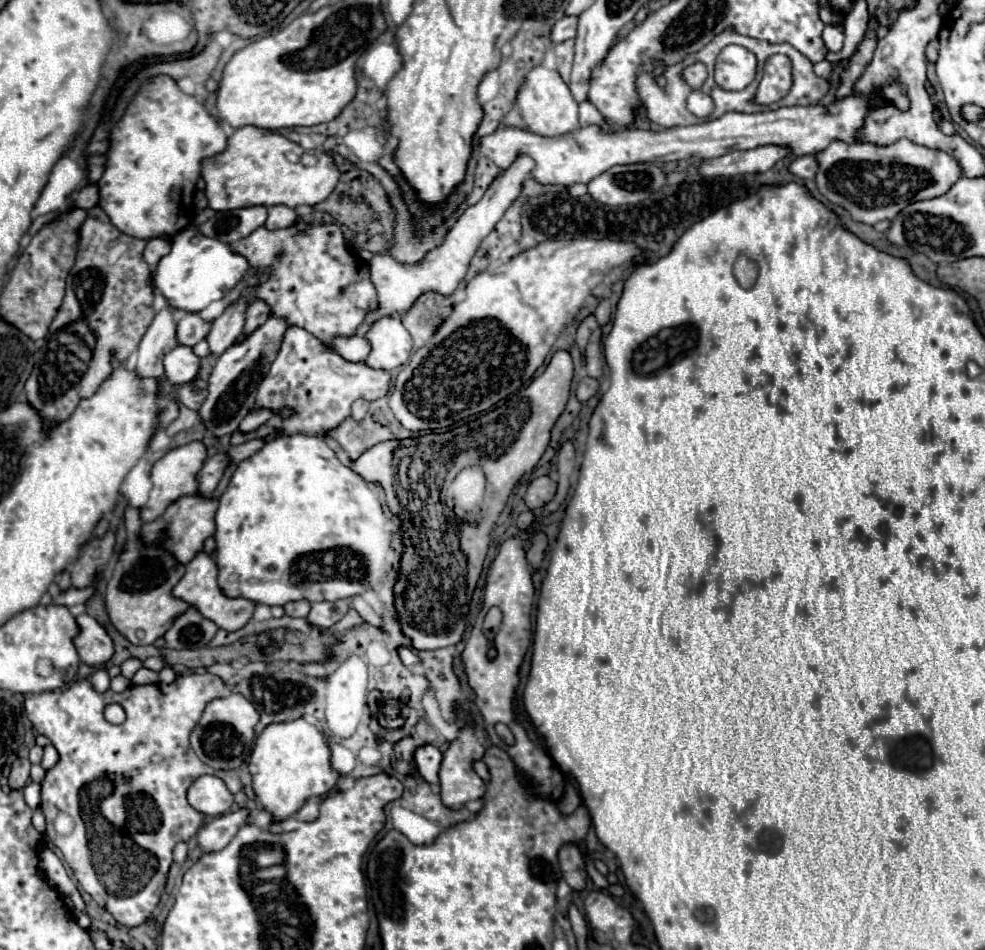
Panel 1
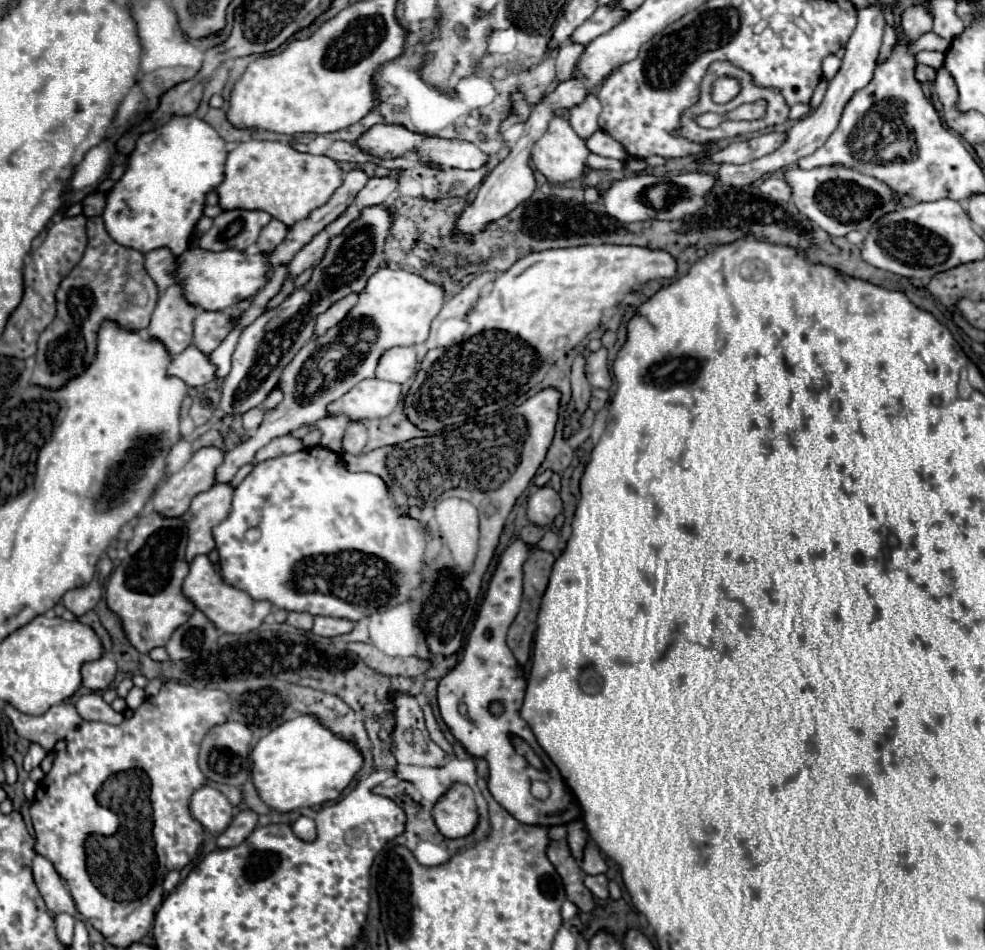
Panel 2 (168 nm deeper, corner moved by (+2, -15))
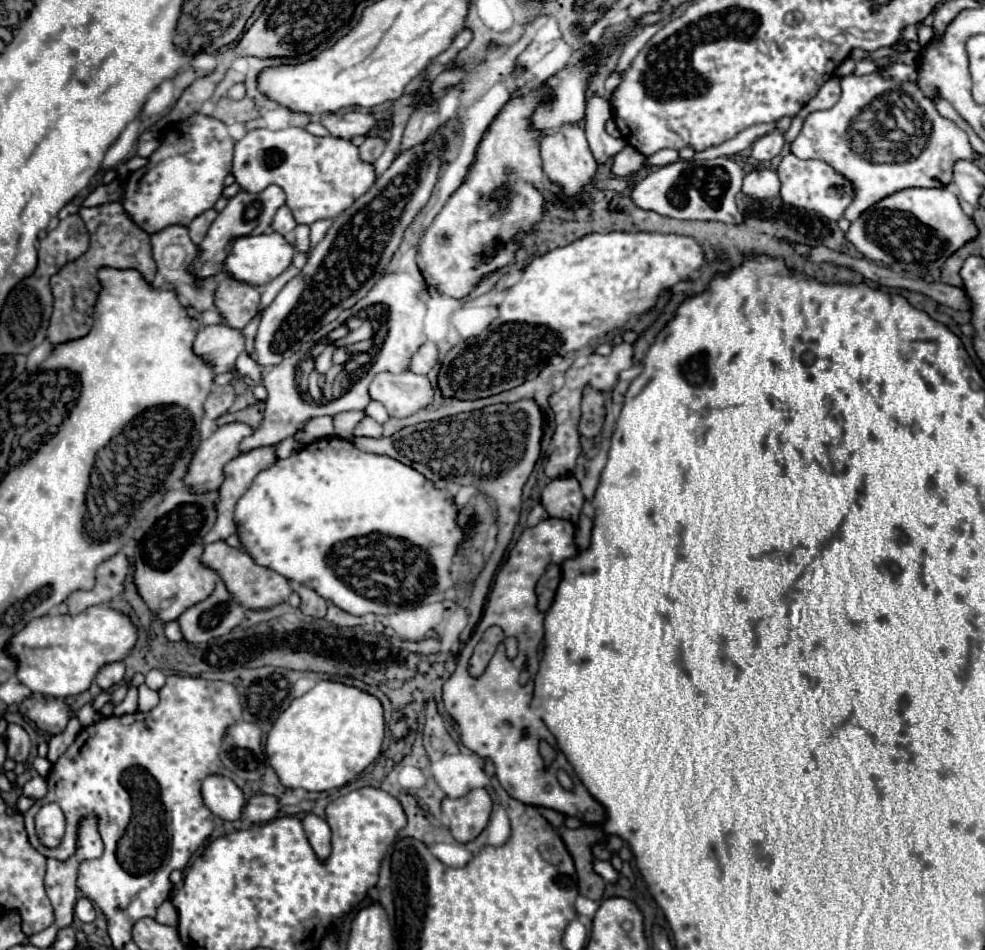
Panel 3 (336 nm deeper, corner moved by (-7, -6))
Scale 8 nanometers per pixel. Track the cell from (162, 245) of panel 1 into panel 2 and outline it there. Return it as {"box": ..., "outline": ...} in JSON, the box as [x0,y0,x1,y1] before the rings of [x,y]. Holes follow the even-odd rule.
{"box":[144,249,174,291],"outline":[[[154,249],[146,255],[144,267],[148,275],[158,285],[158,291],[164,291],[172,285],[172,271],[174,271],[174,255],[168,249]]]}

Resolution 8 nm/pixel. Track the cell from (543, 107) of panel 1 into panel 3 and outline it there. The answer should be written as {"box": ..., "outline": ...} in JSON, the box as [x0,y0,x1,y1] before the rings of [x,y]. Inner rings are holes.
{"box":[541,126,597,196],"outline":[[[579,126],[563,128],[561,132],[545,134],[541,138],[541,160],[543,160],[543,172],[549,178],[549,182],[555,182],[561,186],[563,194],[567,196],[579,196],[585,192],[585,186],[593,180],[597,172],[597,162],[589,150],[587,138]]]}

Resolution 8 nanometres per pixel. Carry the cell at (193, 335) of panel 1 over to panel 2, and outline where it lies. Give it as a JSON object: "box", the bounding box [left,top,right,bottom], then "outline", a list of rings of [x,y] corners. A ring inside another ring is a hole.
{"box":[194,311,230,355],"outline":[[[202,311],[194,319],[194,341],[198,351],[210,355],[230,333],[230,317],[220,311]]]}

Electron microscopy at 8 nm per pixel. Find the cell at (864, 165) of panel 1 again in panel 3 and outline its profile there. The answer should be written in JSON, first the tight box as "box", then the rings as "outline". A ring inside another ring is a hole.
{"box":[777,152,853,220],"outline":[[[793,152],[785,154],[777,166],[779,182],[781,182],[781,200],[787,206],[795,206],[801,210],[817,212],[827,216],[829,220],[837,220],[843,216],[845,208],[853,200],[853,188],[849,180],[845,180],[841,174],[837,174],[829,164],[823,160],[801,160]]]}

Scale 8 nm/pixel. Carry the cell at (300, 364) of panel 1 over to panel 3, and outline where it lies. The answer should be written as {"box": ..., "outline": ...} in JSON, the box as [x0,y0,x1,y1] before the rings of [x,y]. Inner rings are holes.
{"box":[369,372,435,418],"outline":[[[413,372],[377,374],[369,386],[373,400],[381,402],[391,418],[407,418],[433,402],[435,388],[427,376]]]}

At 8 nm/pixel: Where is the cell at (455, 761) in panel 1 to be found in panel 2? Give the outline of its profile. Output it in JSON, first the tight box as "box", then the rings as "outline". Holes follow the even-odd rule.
{"box":[432,783,478,837],"outline":[[[454,783],[438,799],[432,815],[444,837],[470,835],[478,823],[474,791],[462,783]]]}

